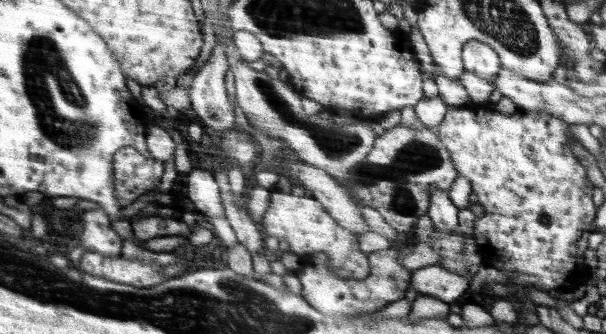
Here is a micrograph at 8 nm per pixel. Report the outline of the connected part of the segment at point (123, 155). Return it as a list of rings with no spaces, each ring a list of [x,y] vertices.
[[[131,147],[122,148],[114,156],[114,178],[117,182],[118,201],[124,206],[140,195],[151,192],[161,183],[166,161],[147,157]]]

